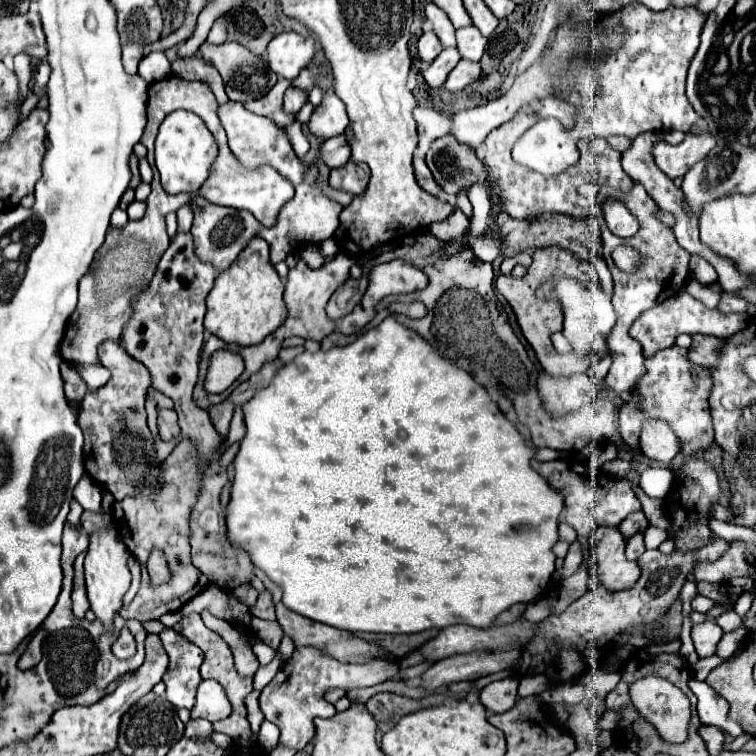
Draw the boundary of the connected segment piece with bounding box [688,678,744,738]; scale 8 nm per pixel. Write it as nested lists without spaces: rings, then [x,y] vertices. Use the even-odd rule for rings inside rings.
[[[690,678],[688,686],[698,698],[696,712],[698,712],[702,724],[712,724],[712,726],[724,728],[728,734],[732,734],[732,738],[736,738],[744,732],[740,728],[740,724],[726,718],[728,716],[728,702],[724,702],[724,698],[720,694],[716,694],[716,690],[712,690],[706,682],[700,682],[696,678]]]

